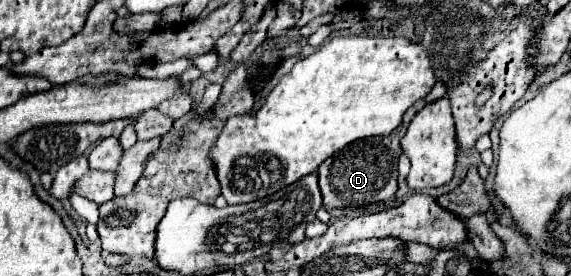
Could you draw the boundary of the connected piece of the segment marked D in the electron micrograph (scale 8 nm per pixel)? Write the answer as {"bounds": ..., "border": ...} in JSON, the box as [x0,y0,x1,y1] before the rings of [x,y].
{"bounds":[318,102,424,210],"border":[[[418,102],[412,108],[408,108],[402,124],[390,136],[358,140],[354,144],[348,144],[342,152],[336,152],[334,156],[326,158],[326,162],[318,168],[320,190],[322,190],[326,210],[348,208],[348,206],[368,206],[372,202],[384,202],[396,194],[396,190],[398,190],[398,184],[396,184],[398,168],[396,166],[398,166],[398,158],[402,154],[400,140],[406,134],[412,116],[422,108],[422,104],[424,102]]]}

